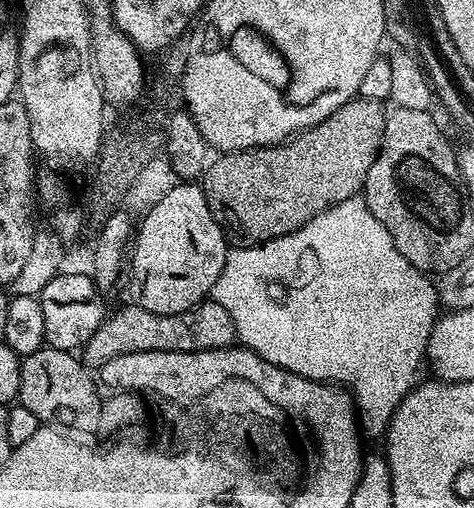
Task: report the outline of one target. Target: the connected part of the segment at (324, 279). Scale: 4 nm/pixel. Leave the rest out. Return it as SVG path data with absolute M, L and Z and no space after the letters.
M358 196L348 198L335 206L329 206L312 220L305 222L296 232L273 238L263 242L260 246L231 249L226 255L226 263L214 285L212 300L216 304L220 304L220 308L224 308L224 312L228 312L228 316L232 316L237 341L246 349L256 352L256 356L260 356L268 364L284 368L301 378L310 378L314 382L345 384L349 387L355 407L360 411L361 429L367 435L370 433L378 434L378 436L385 435L386 425L390 423L390 417L396 412L400 400L404 400L404 396L408 396L408 392L418 385L420 381L418 373L421 372L422 366L424 370L428 336L440 314L435 283L421 270L410 266L408 260L404 260L404 256L400 256L396 244L392 244L392 236L388 236L388 228L384 228L384 224L380 224L380 220L376 220L376 216L372 216L365 201Z

